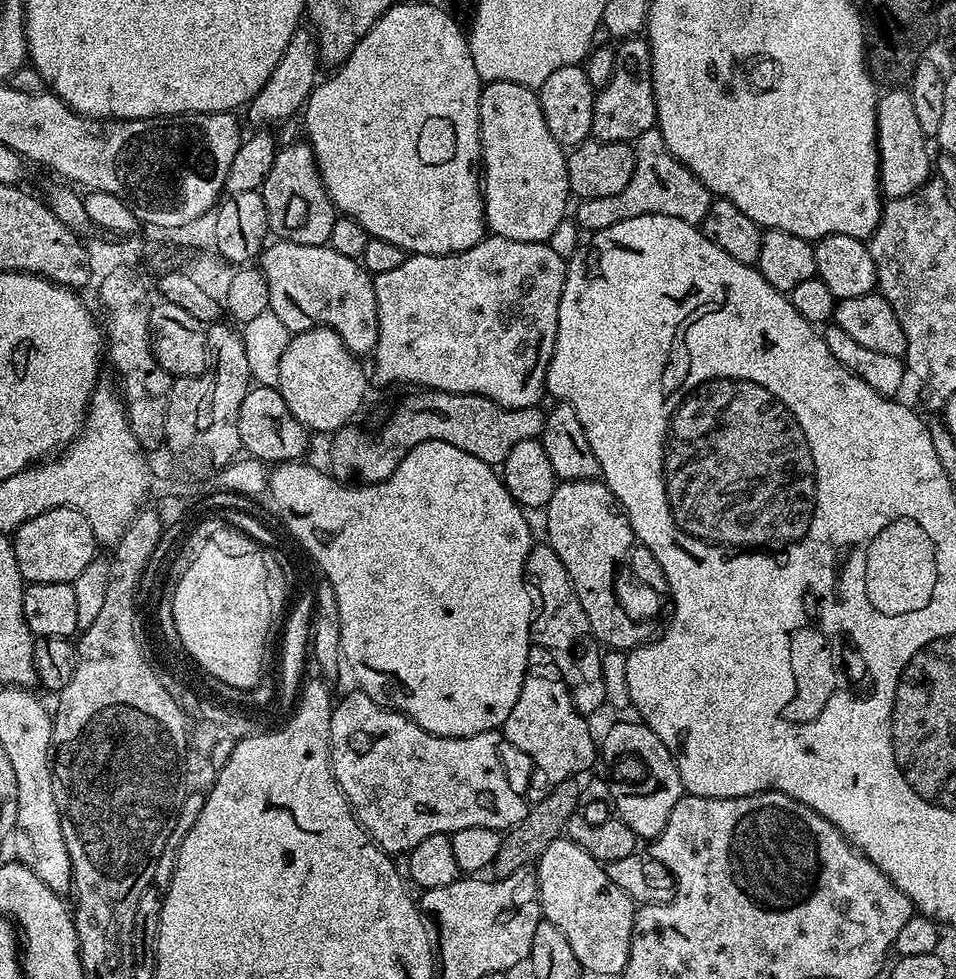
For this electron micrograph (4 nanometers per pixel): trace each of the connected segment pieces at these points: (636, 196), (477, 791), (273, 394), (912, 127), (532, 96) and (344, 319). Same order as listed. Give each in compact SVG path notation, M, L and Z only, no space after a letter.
M654 127L646 130L646 134L634 141L634 147L636 165L630 186L626 186L622 194L614 194L610 198L580 200L574 213L576 225L591 234L606 230L606 226L618 226L618 222L626 222L626 218L638 218L642 214L666 214L666 218L682 218L682 222L687 224L703 225L706 210L710 210L714 197L685 164L670 154L660 129Z
M353 690L349 696L335 701L328 742L332 746L332 772L356 814L356 821L383 852L407 854L422 842L422 838L430 838L430 834L451 834L466 830L466 826L507 830L522 823L528 813L529 801L512 789L504 773L504 764L500 761L502 736L499 731L462 738L435 736L422 730L422 726L415 724L403 712L394 712L371 700L366 693Z
M255 385L249 389L239 411L238 430L241 447L251 457L271 462L273 465L300 460L303 452L308 448L308 439L310 439L308 429L300 425L294 414L290 414L277 387L266 388Z
M892 86L876 102L876 147L880 149L880 190L888 200L906 198L928 183L934 172L934 156L928 153L929 137L922 132L909 89Z
M487 81L480 89L480 159L482 161L482 191L484 222L494 236L518 242L547 242L558 222L566 218L568 191L568 158L565 149L550 134L542 114L539 95L518 82Z
M276 238L261 251L258 268L269 286L269 309L282 322L282 326L288 328L289 333L329 328L338 334L338 338L342 338L353 356L364 358L367 352L368 355L375 353L378 342L378 302L374 298L373 277L364 269L360 260L346 258L346 254L338 254L338 250L327 244L306 246Z

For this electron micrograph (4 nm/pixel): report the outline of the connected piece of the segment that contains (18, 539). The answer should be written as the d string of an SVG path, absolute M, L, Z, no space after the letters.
M73 508L46 510L42 514L38 514L38 518L30 518L24 525L17 528L15 532L11 533L10 539L14 558L18 562L18 570L28 584L41 584L42 582L71 584L78 578L78 574L82 574L82 570L86 570L86 566L90 566L90 562L97 559L98 556L98 552L96 552L98 545L90 522L86 522L86 518L82 518L82 514Z

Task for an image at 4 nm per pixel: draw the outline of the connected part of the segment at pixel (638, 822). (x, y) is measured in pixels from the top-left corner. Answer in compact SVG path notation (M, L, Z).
M631 719L614 725L604 740L602 736L602 752L608 756L624 756L616 768L624 780L611 781L610 784L610 800L616 803L615 815L626 822L641 841L651 842L666 830L670 810L674 810L681 796L685 795L684 783L680 781L674 753L666 750L666 742L662 742L648 724Z

